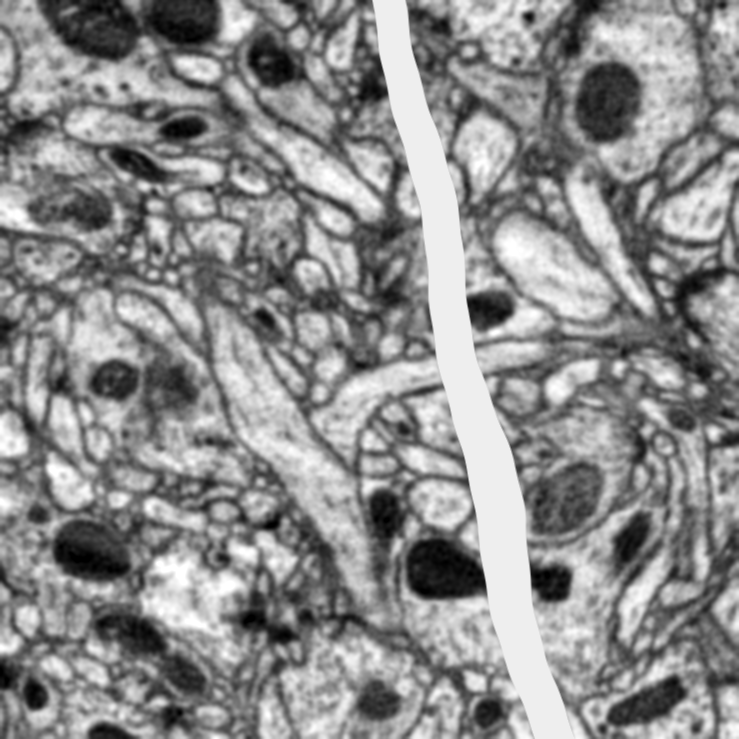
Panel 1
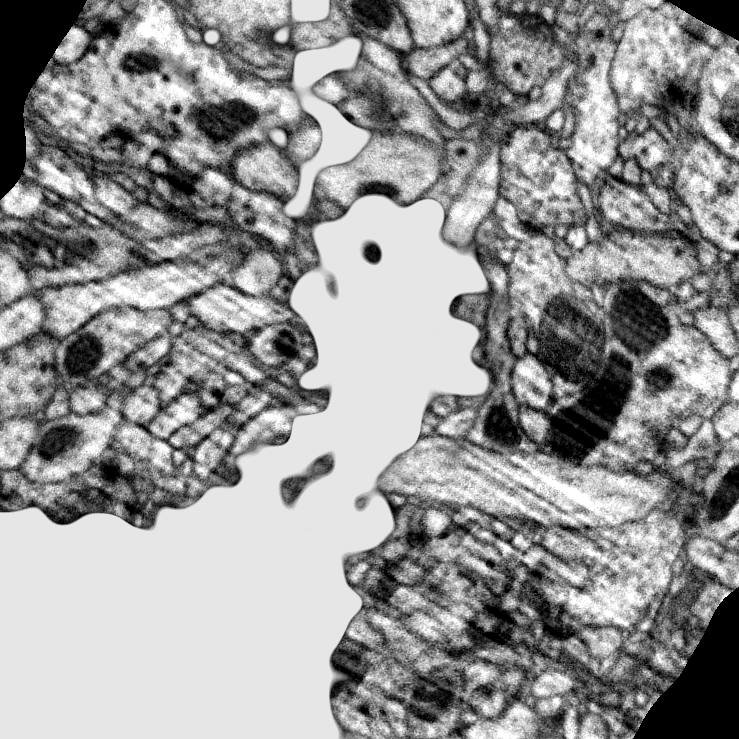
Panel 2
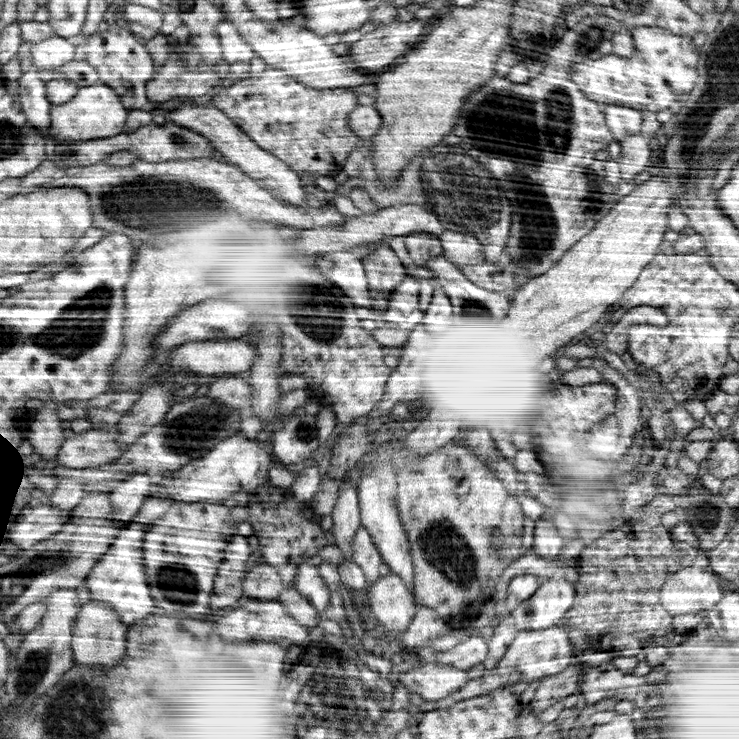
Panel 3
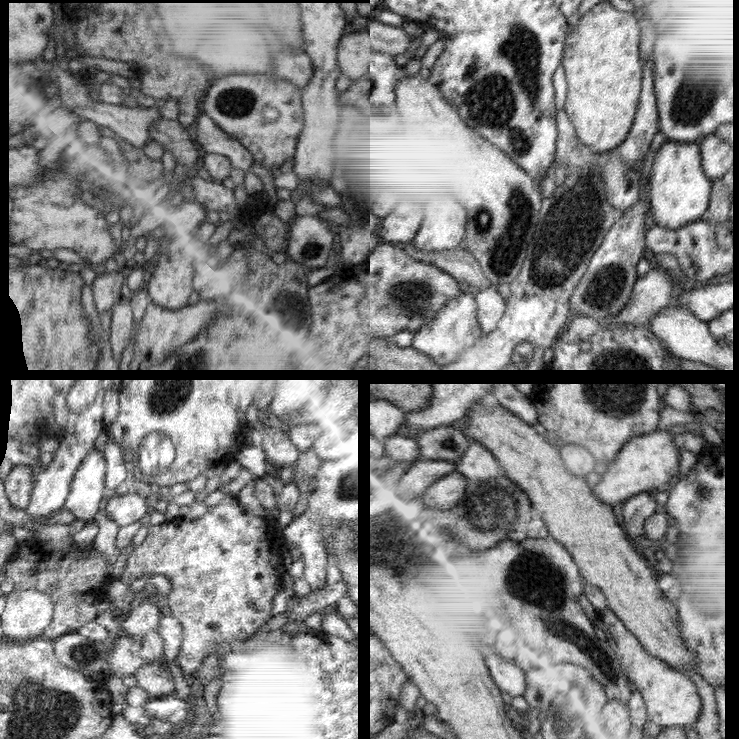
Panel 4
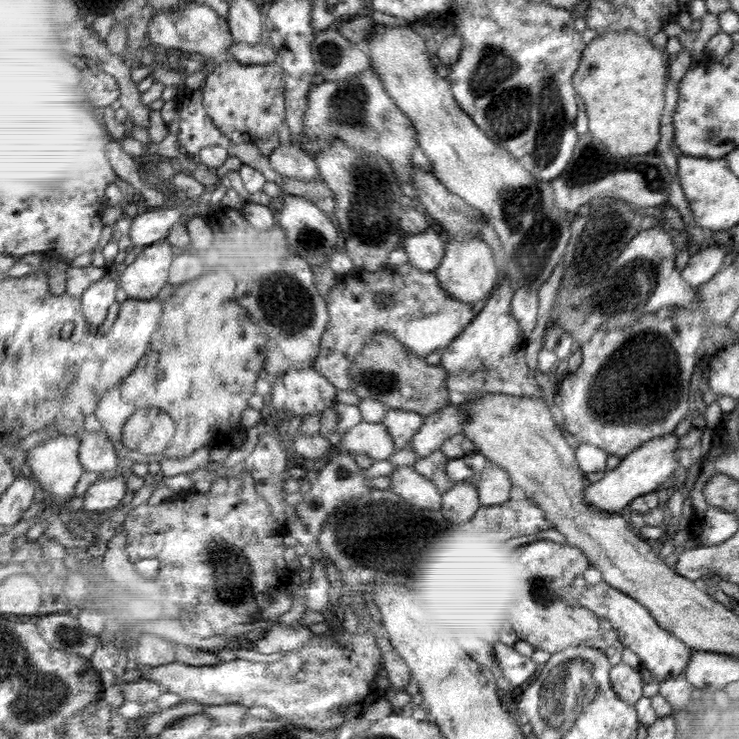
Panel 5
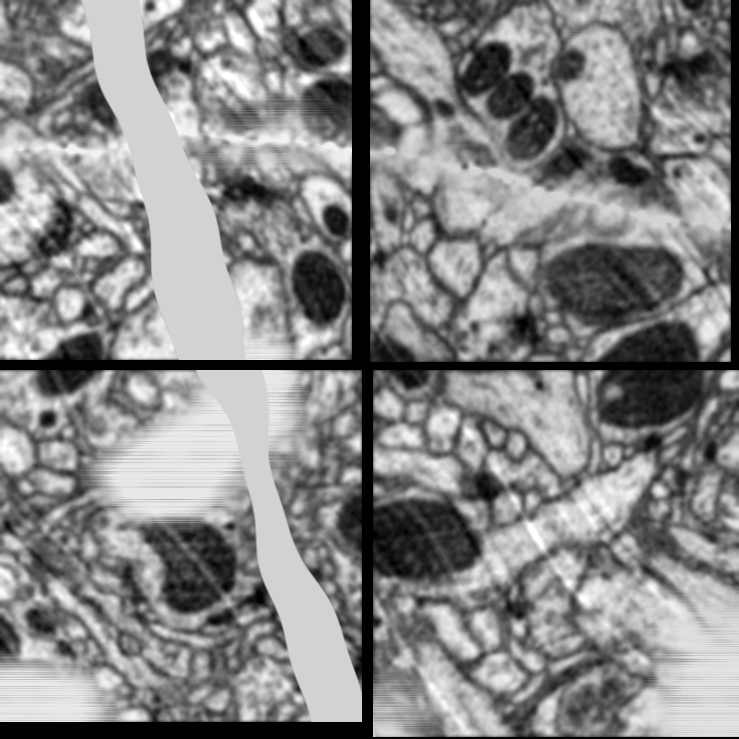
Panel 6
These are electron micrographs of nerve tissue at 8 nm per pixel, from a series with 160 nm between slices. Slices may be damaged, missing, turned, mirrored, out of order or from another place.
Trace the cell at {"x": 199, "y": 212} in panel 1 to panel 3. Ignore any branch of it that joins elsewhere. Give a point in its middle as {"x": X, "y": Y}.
{"x": 262, "y": 580}

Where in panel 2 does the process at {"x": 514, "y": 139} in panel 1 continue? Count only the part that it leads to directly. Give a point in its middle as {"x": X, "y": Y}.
{"x": 267, "y": 167}

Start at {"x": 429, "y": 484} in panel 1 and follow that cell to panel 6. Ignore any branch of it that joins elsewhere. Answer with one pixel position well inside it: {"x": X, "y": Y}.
{"x": 509, "y": 506}

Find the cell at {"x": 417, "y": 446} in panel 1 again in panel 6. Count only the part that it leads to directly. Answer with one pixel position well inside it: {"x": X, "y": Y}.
{"x": 401, "y": 435}

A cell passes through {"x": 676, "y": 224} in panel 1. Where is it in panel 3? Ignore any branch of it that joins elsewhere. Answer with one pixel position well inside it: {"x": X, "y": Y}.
{"x": 96, "y": 112}

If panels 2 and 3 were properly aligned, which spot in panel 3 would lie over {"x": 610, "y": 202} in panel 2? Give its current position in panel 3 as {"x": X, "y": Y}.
{"x": 356, "y": 66}

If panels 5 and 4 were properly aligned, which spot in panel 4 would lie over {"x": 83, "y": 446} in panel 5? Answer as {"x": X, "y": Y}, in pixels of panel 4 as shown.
{"x": 100, "y": 467}

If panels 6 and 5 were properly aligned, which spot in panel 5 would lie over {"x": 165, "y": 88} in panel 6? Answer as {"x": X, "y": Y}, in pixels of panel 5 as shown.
{"x": 181, "y": 100}

